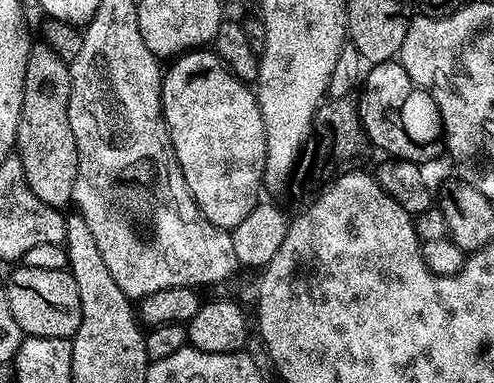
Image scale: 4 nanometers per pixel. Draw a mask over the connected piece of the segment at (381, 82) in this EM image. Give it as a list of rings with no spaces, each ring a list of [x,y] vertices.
[[[391,60],[373,63],[365,71],[364,81],[360,86],[361,92],[362,98],[357,99],[358,115],[362,126],[366,129],[366,135],[370,137],[371,143],[377,149],[379,146],[380,149],[387,150],[390,153],[387,155],[393,156],[395,159],[406,159],[417,164],[425,164],[424,162],[429,158],[437,156],[436,147],[425,146],[420,139],[413,138],[406,131],[406,126],[410,126],[414,122],[414,114],[418,118],[434,120],[438,118],[438,108],[428,101],[425,93],[416,92],[414,81],[410,79],[408,72],[404,72],[401,62]]]

